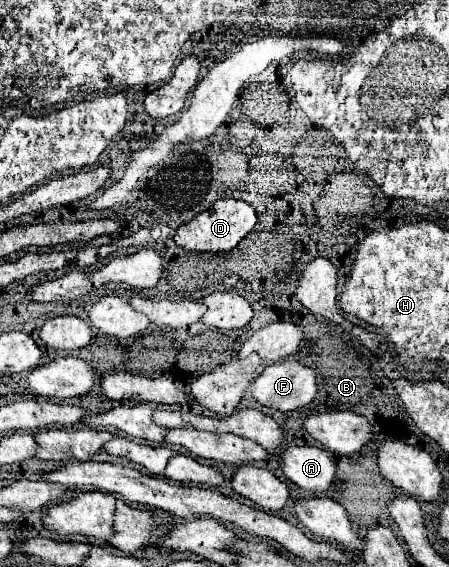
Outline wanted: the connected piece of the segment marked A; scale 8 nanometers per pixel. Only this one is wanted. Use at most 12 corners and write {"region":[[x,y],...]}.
{"region":[[315,446],[279,452],[283,474],[301,490],[335,484],[331,454]]}

